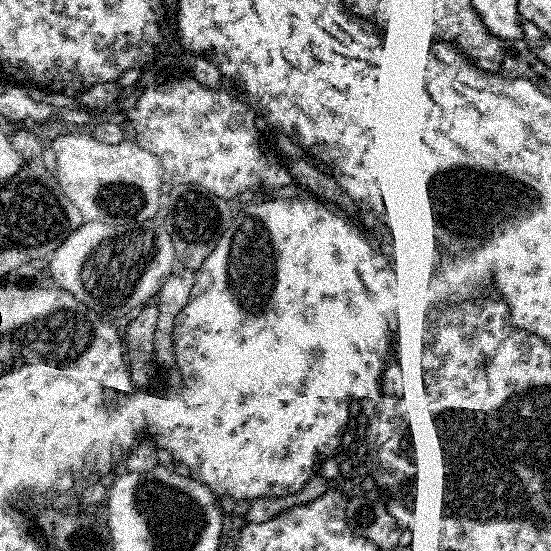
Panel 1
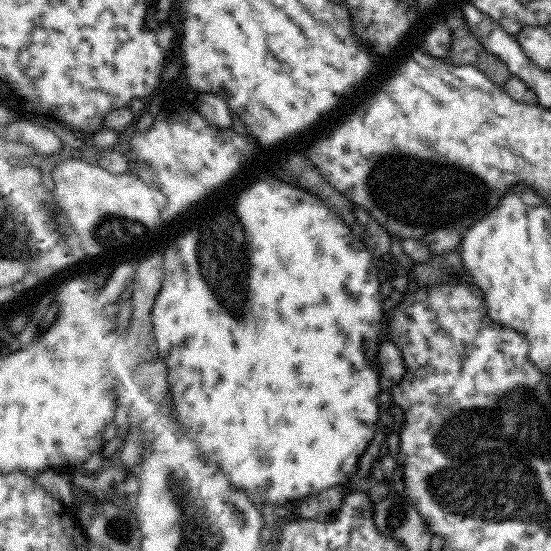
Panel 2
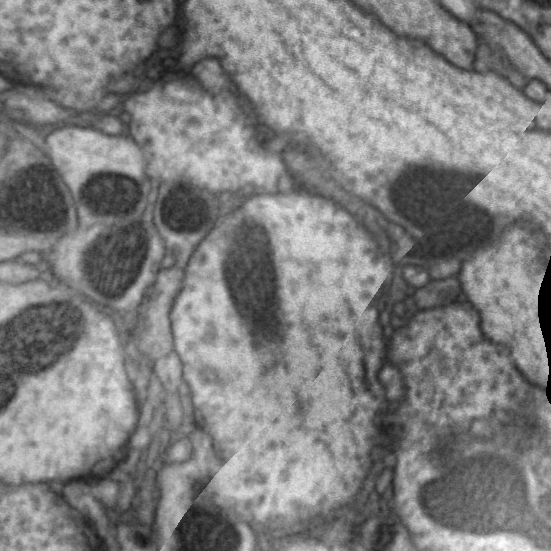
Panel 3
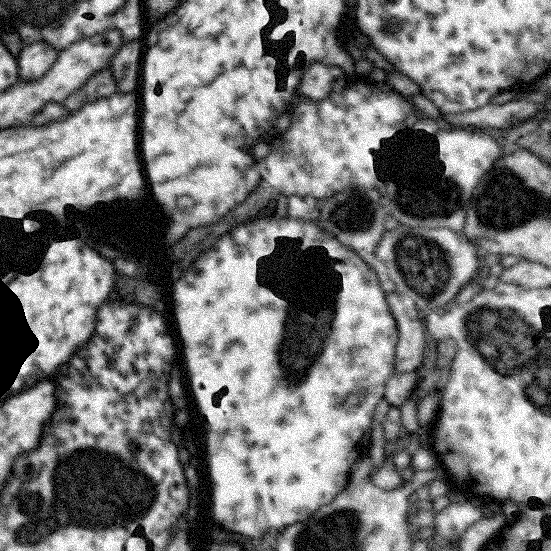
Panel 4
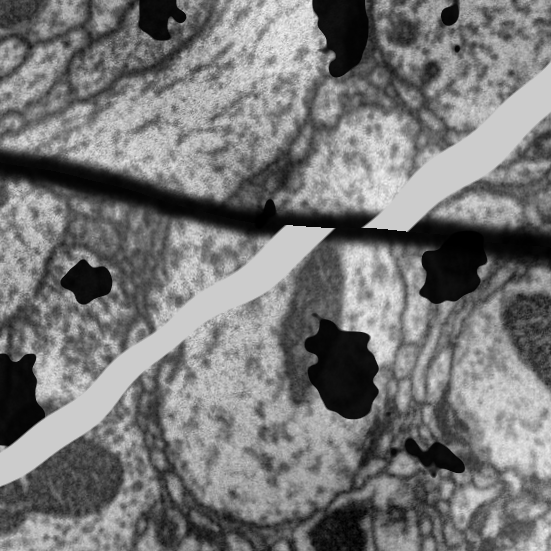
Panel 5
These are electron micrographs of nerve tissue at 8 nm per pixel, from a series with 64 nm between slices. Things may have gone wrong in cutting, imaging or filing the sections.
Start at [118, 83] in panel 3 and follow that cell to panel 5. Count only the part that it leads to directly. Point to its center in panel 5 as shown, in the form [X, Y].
[414, 100]

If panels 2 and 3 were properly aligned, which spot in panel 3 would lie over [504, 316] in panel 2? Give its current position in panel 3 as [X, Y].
[494, 329]

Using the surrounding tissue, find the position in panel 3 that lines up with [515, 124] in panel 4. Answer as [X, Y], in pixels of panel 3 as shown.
[25, 122]

